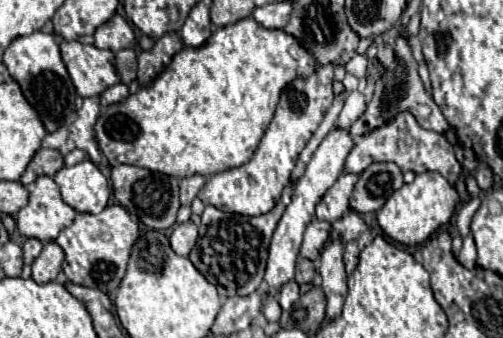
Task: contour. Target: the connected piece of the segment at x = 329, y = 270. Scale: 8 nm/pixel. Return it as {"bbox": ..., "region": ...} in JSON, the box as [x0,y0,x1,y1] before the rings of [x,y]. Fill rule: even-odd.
{"bbox":[321,242,347,318],"region":[[[331,242],[321,254],[321,290],[327,298],[327,318],[339,318],[347,294],[347,274],[343,266],[343,244]]]}

